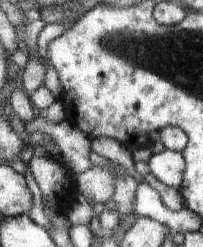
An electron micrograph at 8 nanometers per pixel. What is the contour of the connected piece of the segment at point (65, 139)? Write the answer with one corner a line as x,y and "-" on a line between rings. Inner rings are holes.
36,113
24,128
27,133
43,132
43,134
47,134
59,146
61,156
71,162
73,174
85,172
92,166
89,159
89,154
92,151
91,140
79,128
69,124
66,120
59,124
53,124

